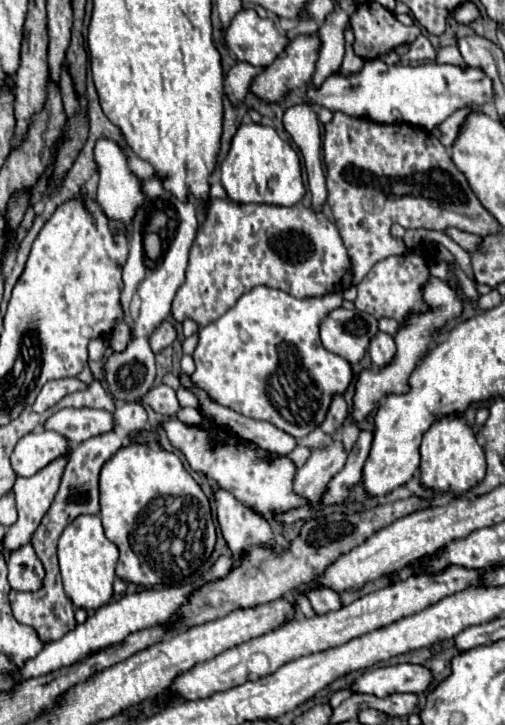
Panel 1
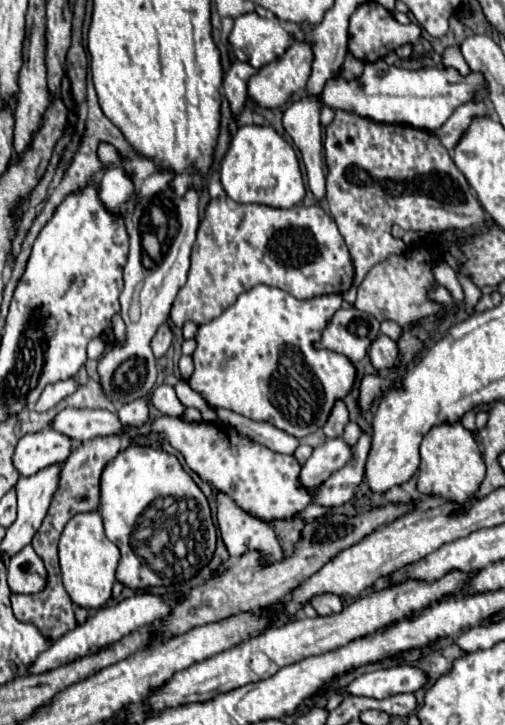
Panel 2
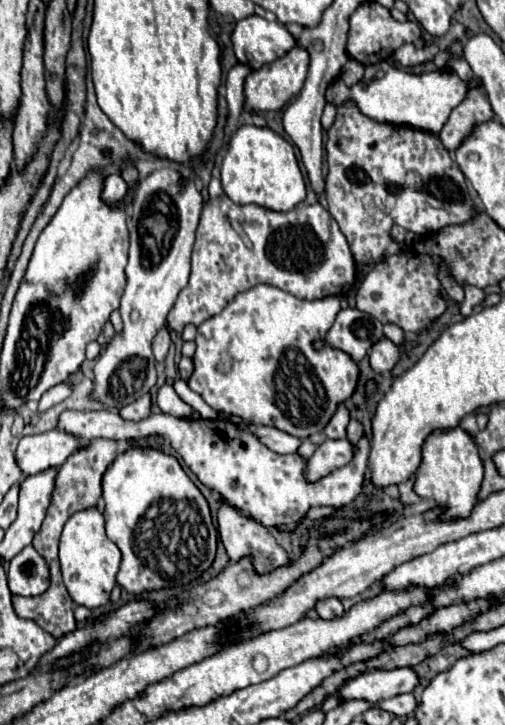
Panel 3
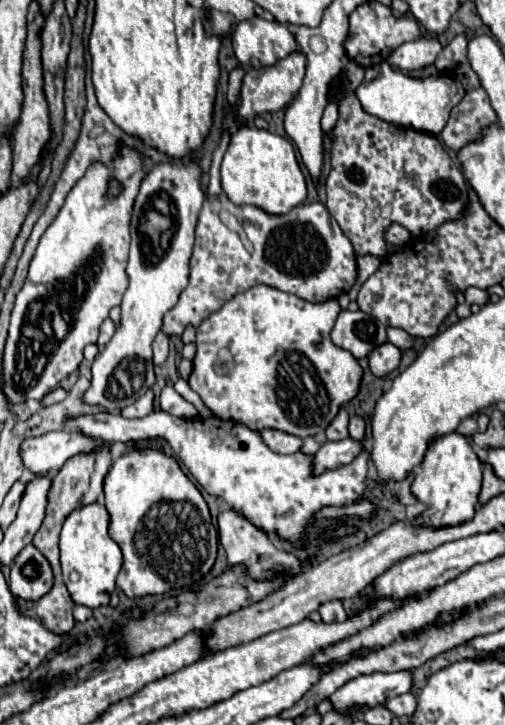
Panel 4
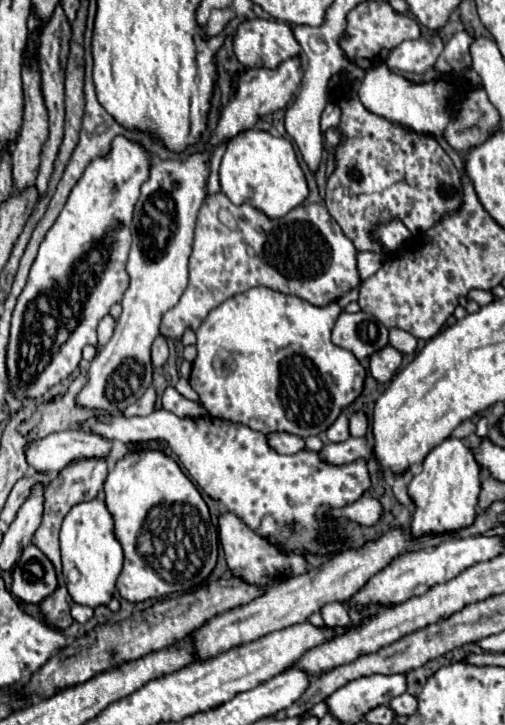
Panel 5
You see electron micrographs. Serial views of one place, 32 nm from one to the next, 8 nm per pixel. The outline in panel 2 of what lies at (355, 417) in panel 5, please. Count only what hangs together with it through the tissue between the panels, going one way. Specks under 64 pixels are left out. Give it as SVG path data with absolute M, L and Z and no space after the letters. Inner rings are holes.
M348 422L346 428L344 428L344 434L342 434L342 440L344 440L348 446L354 446L356 440L360 438L360 434L362 434L362 430L358 428L358 424L356 424L356 422Z

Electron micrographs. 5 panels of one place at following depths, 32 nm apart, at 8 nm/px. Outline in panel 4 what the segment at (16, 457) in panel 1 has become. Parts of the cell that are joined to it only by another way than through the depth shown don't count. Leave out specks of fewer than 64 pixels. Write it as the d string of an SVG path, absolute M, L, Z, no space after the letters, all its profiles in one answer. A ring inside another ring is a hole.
M56 430L44 436L26 438L20 446L20 458L24 468L32 474L50 472L54 476L68 458L80 452L92 452L96 446L100 446L100 440L86 438L72 430Z

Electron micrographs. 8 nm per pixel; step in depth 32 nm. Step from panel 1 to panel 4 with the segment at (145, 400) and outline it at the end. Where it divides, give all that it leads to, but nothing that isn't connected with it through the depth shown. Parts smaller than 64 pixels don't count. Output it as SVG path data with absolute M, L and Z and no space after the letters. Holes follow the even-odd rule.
M166 384L160 392L160 408L172 416L180 416L180 418L196 418L198 410L186 402L174 388L172 384Z

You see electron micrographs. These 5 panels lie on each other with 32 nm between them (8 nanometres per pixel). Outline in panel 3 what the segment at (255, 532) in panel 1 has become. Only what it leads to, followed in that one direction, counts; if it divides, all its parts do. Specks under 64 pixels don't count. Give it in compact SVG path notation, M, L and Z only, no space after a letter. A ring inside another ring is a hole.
M222 500L222 506L218 510L218 530L230 560L240 560L252 554L258 572L260 572L260 560L272 562L272 568L284 566L292 560L284 552L284 548L278 546L270 528L262 526L250 516L244 516L238 508L232 508L232 504L228 504L226 500ZM260 554L274 554L274 556L260 556Z

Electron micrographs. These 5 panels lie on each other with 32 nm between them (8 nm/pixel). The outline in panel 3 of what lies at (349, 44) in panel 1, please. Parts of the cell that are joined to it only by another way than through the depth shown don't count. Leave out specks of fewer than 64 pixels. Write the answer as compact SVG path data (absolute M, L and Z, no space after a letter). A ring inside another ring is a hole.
M349 57L342 70L341 79L347 86L352 86L352 84L356 84L362 80L364 70L365 67L362 64Z

